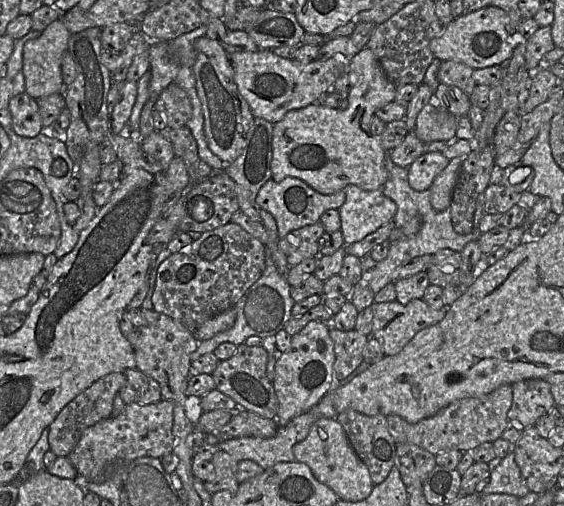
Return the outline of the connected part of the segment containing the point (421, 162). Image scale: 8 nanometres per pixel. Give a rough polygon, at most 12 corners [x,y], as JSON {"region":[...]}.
{"region":[[422,154],[408,168],[410,187],[430,189],[449,161]]}

